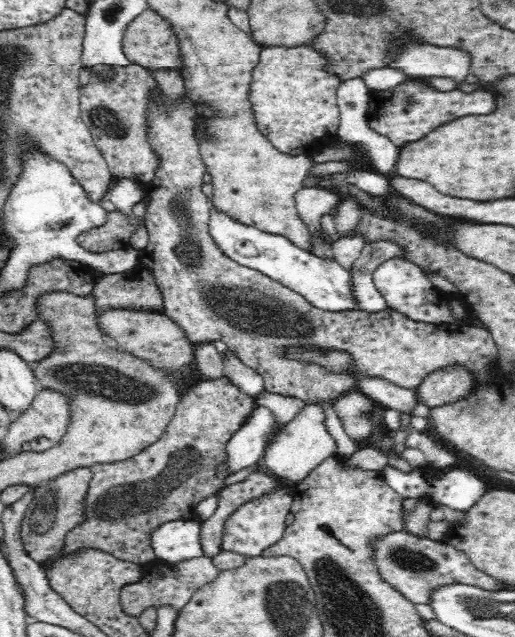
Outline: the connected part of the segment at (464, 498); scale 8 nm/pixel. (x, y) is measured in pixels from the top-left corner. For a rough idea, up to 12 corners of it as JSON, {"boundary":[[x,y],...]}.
{"boundary":[[387,464],[384,480],[404,500],[467,511],[487,494],[469,467],[434,474]]}

